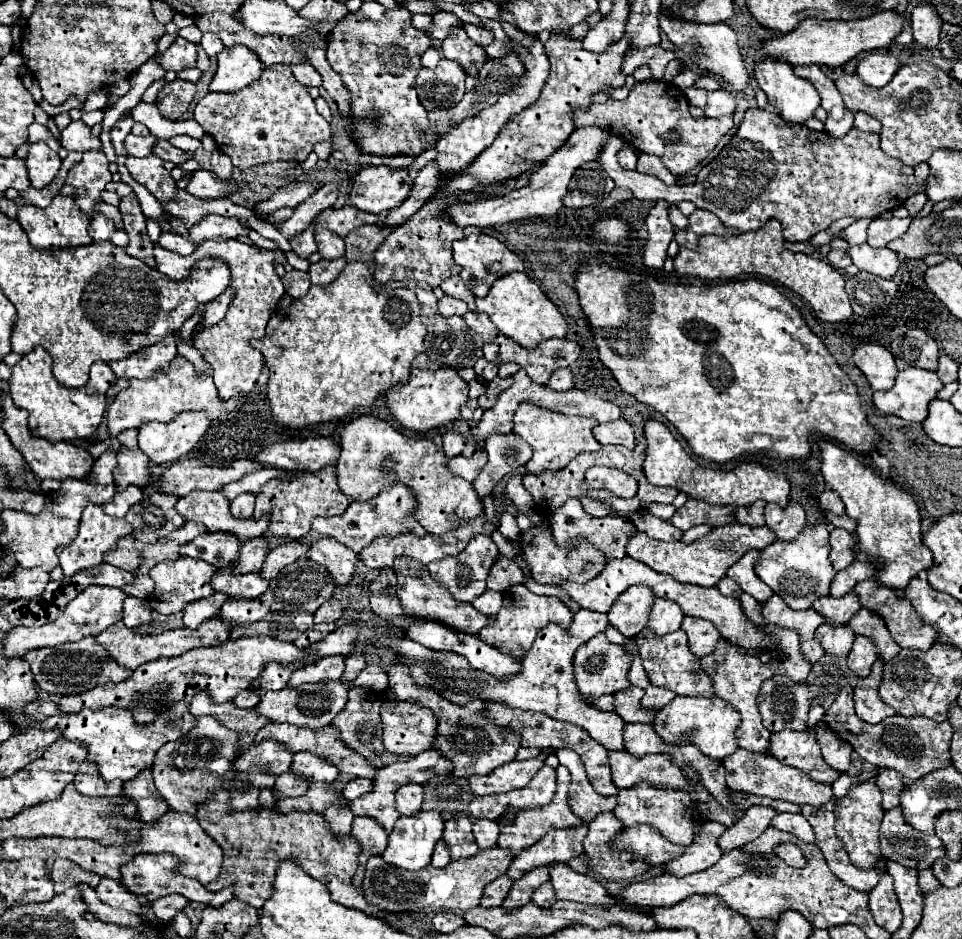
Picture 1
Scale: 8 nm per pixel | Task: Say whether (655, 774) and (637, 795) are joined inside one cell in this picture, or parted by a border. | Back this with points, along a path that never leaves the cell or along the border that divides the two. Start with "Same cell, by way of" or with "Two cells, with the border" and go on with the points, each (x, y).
Two cells, with the border (619, 790), (632, 788), (638, 782), (647, 782), (657, 787), (679, 788), (689, 793)

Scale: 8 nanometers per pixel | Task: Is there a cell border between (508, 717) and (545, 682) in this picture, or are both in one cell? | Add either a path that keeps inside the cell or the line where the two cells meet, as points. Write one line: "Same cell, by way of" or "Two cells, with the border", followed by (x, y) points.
Two cells, with the border (484, 702), (491, 699), (497, 700), (504, 702), (510, 708), (541, 712), (550, 718), (579, 726)

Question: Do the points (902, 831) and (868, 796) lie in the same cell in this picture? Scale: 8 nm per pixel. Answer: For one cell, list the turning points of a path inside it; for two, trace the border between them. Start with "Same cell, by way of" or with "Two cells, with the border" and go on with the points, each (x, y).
Two cells, with the border (882, 860), (882, 851), (880, 848), (880, 828), (885, 811)

